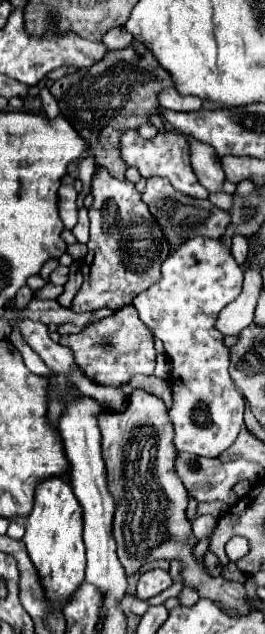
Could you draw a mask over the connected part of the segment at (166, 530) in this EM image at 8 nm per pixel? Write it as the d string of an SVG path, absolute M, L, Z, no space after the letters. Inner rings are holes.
M133 389L133 393L127 399L127 409L123 413L110 413L103 409L99 417L99 427L103 435L103 459L107 467L107 485L111 495L117 501L115 507L115 519L113 519L113 537L117 541L117 555L125 567L127 575L133 575L143 563L153 559L183 559L185 571L183 579L185 585L199 587L199 595L215 601L217 605L237 609L241 615L249 613L249 605L245 603L245 587L237 581L225 581L223 577L209 577L203 569L203 563L195 563L191 549L195 545L195 537L191 533L191 523L185 517L187 509L187 491L183 489L183 483L175 475L173 461L177 457L177 449L173 445L173 423L169 421L169 411L165 403L145 391L145 389Z

